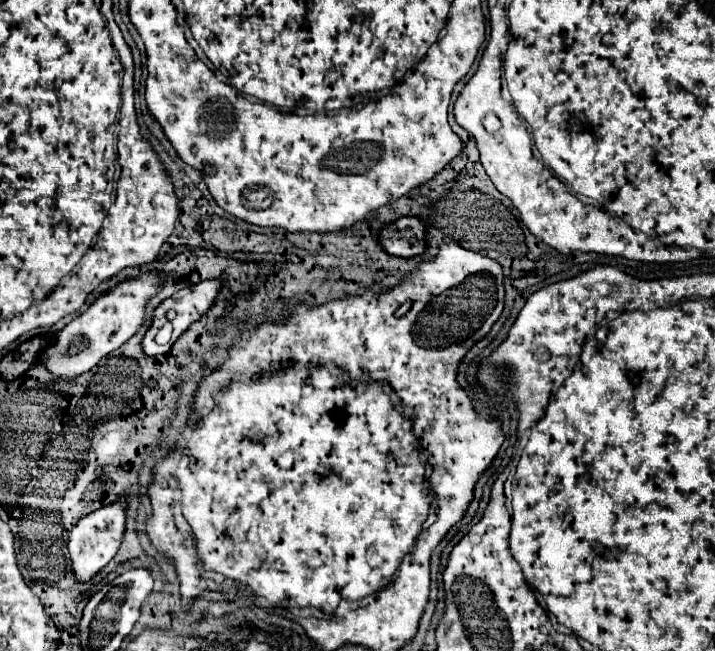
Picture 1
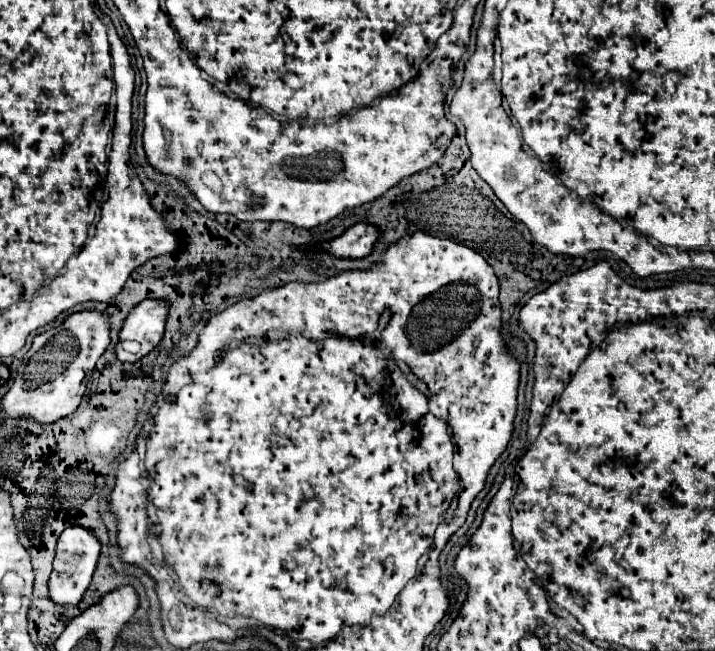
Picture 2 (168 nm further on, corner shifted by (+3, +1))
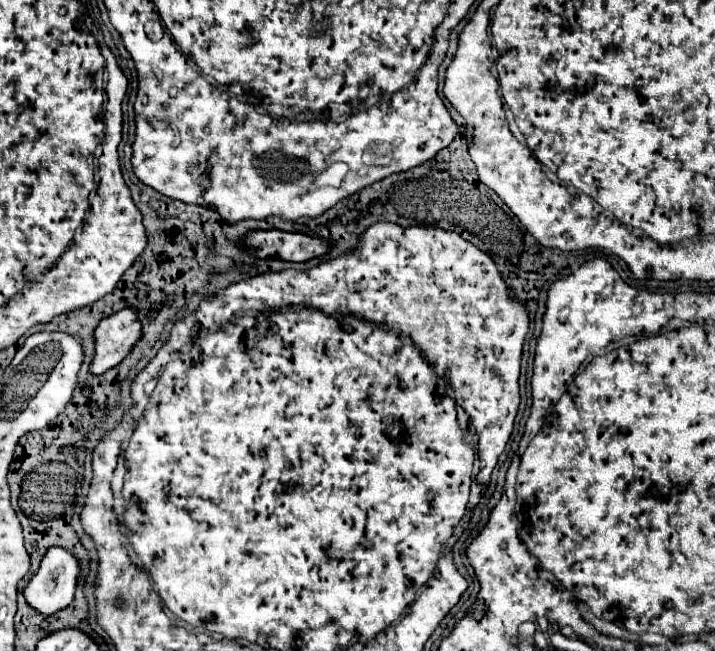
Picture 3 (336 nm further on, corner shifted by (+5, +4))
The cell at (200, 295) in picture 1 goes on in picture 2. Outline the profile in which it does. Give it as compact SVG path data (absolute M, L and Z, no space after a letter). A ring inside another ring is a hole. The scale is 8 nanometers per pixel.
M144 299L136 305L120 331L116 355L120 361L140 361L144 355L164 339L166 321L170 315L170 301L166 299Z

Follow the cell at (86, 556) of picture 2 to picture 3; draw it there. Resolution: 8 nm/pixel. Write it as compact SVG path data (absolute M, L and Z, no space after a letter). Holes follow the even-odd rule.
M50 548L40 562L38 572L24 586L24 598L30 608L42 616L64 610L76 592L78 560L64 548Z

